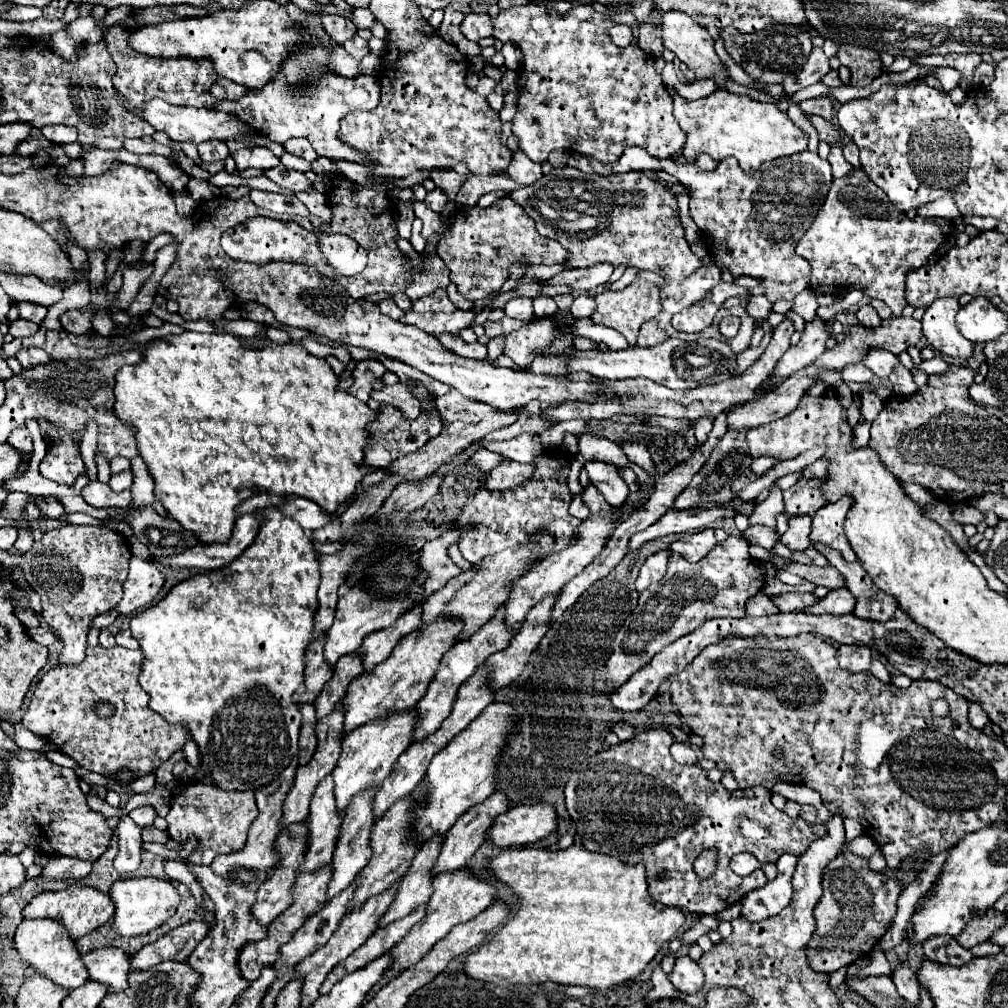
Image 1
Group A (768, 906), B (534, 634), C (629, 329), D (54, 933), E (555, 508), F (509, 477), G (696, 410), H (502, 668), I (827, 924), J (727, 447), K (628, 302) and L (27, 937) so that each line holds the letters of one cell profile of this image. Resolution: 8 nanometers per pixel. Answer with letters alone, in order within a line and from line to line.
A
B H
C K
D L
E
F
G
I
J

